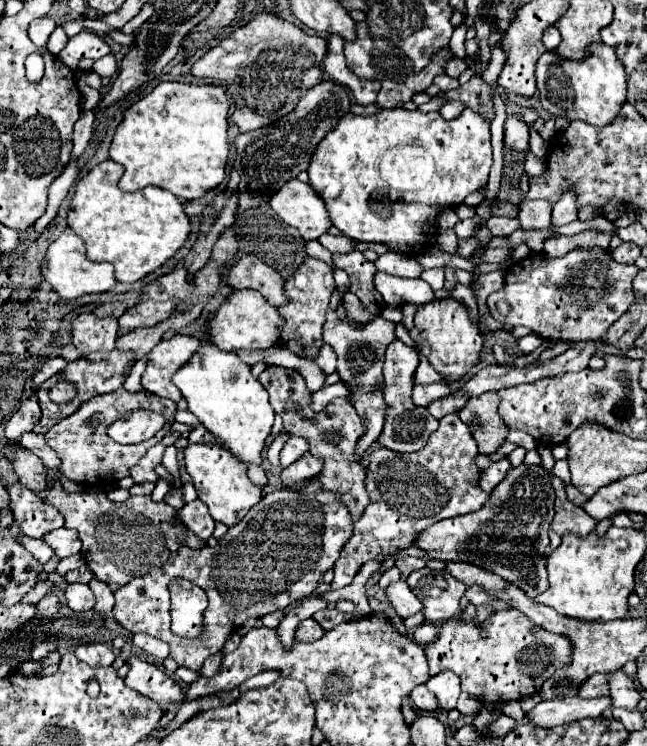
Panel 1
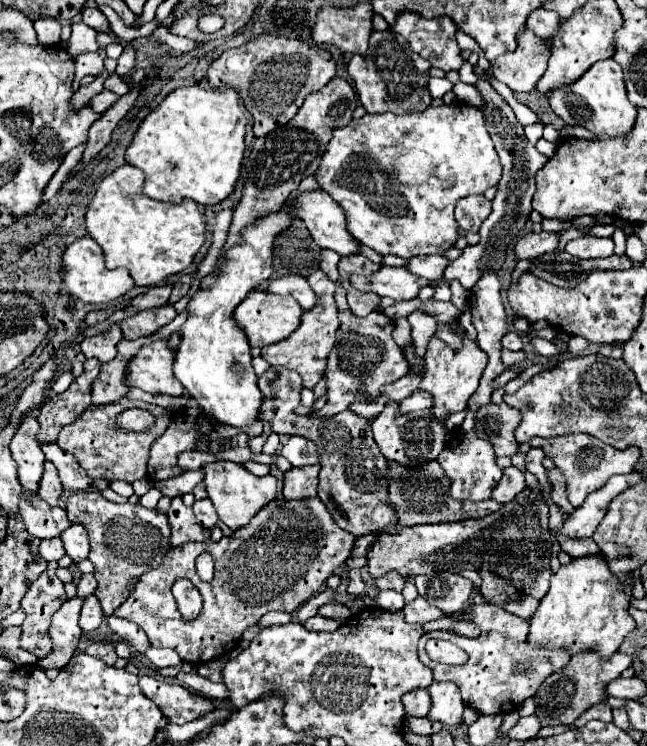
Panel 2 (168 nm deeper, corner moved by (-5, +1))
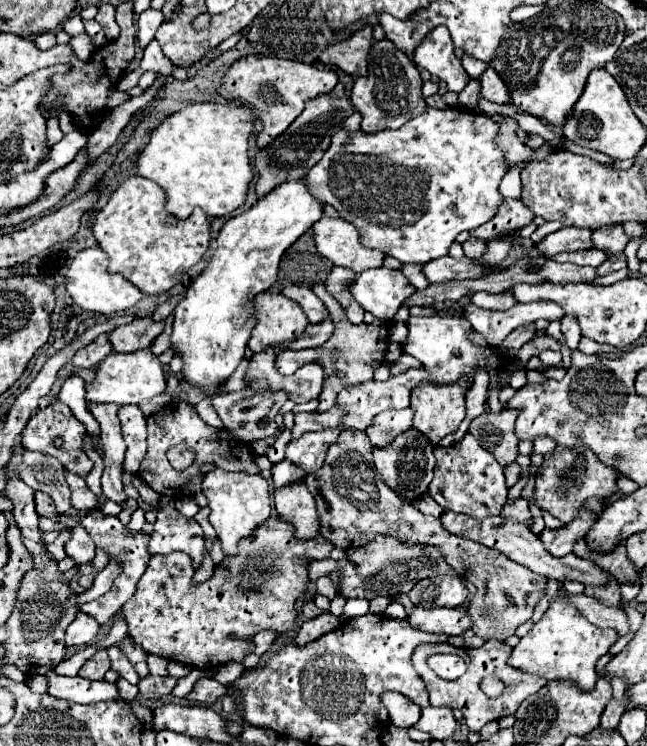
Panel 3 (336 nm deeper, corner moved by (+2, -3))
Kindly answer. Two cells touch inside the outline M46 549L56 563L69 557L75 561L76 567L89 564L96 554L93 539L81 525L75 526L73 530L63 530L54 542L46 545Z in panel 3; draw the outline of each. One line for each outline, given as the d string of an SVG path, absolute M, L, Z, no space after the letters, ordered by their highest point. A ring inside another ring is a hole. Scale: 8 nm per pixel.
M77 525L73 530L70 530L70 538L65 543L64 548L67 557L75 561L76 567L89 564L96 554L93 539L89 537L85 528L81 525Z
M66 529L57 536L57 539L54 540L54 542L50 542L50 544L46 545L47 552L49 552L49 555L51 555L53 560L56 560L56 563L59 563L60 560L67 557L64 546L69 538L70 530Z

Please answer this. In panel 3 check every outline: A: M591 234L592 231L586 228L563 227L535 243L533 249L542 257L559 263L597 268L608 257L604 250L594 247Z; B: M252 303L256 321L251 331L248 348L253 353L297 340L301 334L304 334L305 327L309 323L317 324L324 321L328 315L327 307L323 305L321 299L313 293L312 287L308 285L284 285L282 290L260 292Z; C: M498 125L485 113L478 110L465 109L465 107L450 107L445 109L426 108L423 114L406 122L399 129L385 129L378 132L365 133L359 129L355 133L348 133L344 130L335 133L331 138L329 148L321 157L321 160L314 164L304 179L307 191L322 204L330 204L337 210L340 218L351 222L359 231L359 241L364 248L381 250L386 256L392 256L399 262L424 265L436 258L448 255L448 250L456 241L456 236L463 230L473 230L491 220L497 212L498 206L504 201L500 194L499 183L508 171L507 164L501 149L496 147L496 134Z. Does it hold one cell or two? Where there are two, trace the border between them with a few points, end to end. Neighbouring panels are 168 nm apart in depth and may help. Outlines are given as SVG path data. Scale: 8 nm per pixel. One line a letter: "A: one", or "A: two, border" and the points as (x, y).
A: two, border (593, 247), (560, 251), (552, 258)
B: two, border (279, 290), (299, 306), (310, 322)
C: one

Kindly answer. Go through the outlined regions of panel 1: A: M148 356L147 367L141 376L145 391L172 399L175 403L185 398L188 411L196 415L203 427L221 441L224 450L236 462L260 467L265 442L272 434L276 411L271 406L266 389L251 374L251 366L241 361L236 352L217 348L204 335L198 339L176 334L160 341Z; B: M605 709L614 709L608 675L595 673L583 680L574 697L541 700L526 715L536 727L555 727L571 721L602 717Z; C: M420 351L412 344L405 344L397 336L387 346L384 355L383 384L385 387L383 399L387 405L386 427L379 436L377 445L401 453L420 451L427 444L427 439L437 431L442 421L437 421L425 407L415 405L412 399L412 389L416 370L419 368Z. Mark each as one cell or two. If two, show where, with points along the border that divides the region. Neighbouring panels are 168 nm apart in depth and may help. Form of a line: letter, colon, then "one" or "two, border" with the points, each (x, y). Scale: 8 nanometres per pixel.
A: two, border (200, 337), (202, 344), (197, 352), (171, 380), (183, 397)
B: two, border (609, 694), (600, 694), (588, 698), (575, 696)
C: one

